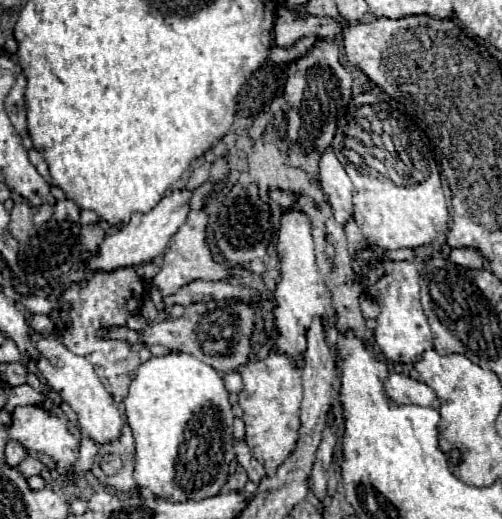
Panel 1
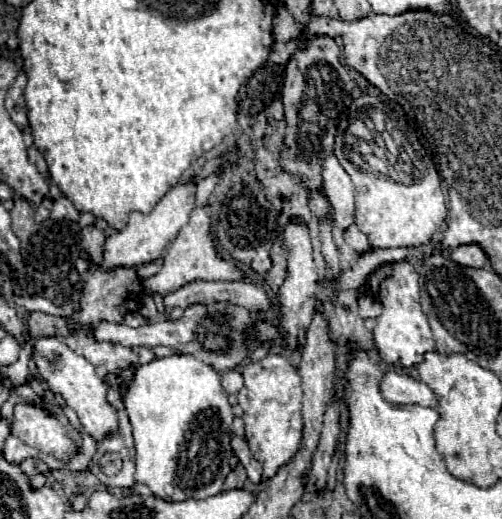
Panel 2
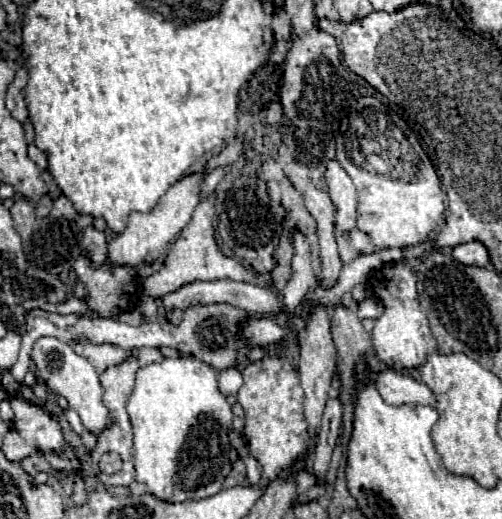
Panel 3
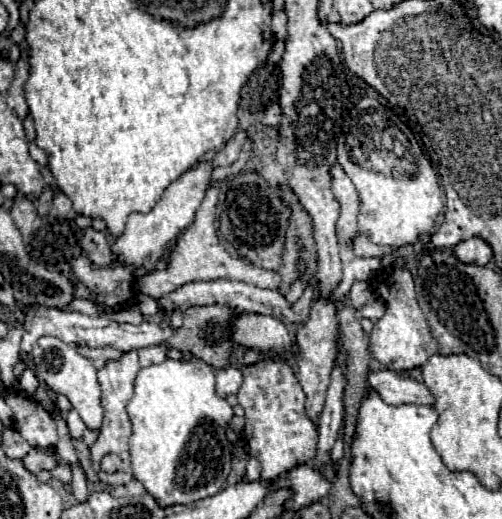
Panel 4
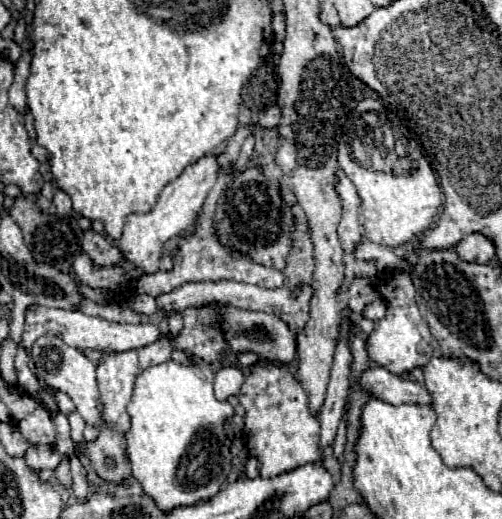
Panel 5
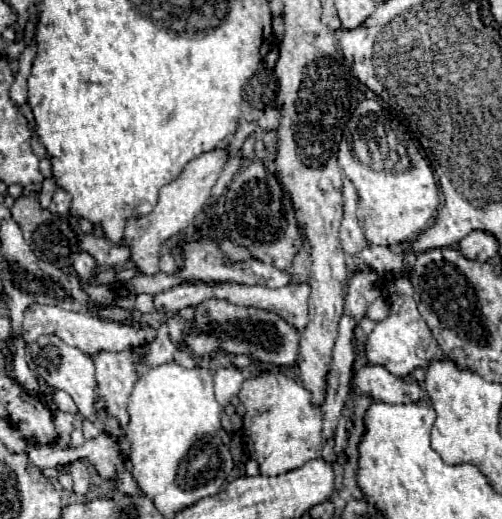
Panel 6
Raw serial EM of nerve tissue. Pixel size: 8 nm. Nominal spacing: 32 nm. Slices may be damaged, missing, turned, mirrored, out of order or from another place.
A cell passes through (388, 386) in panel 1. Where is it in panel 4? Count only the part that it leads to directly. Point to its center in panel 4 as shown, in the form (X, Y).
(394, 389)

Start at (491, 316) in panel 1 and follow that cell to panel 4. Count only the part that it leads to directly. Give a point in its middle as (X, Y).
(477, 311)

